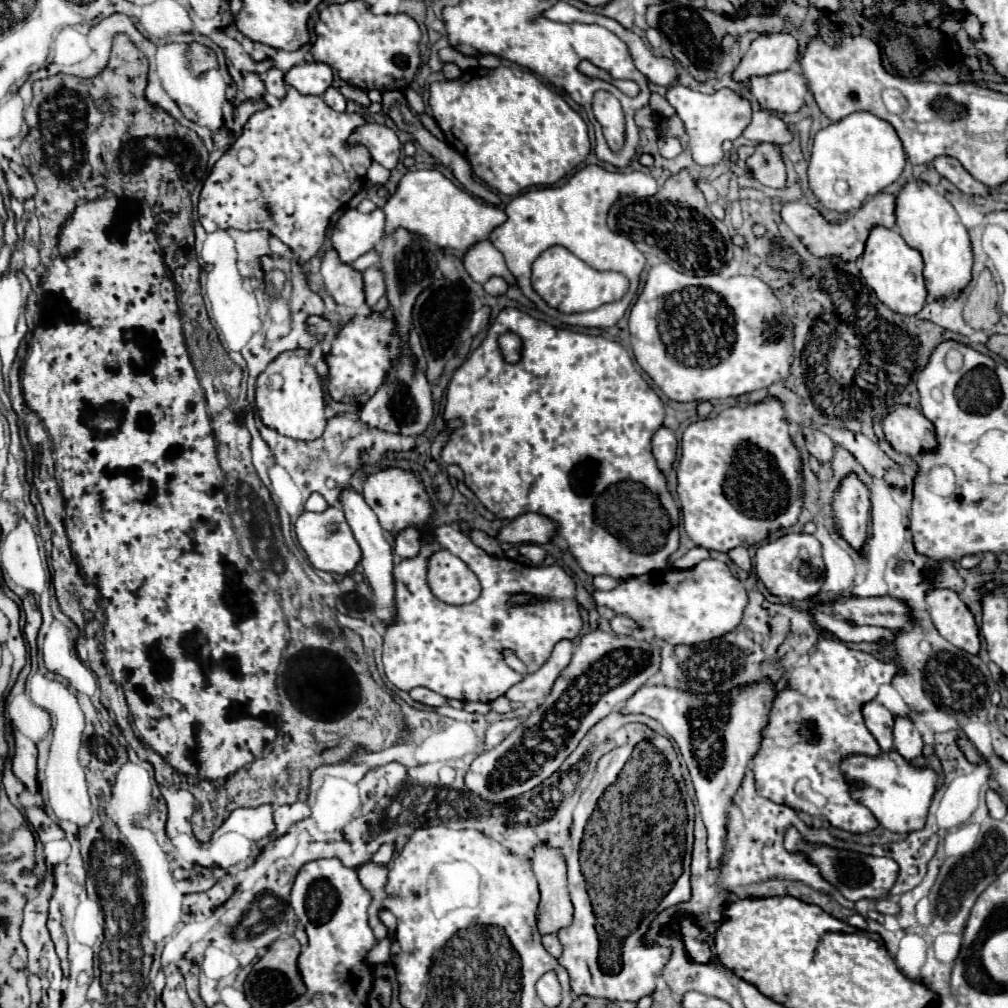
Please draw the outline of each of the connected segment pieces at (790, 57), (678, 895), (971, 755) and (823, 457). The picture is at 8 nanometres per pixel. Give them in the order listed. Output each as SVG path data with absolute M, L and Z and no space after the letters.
M766 33L758 35L746 57L740 61L734 71L734 79L748 83L748 77L754 75L770 75L778 71L786 71L796 65L800 57L800 47L796 37L790 33Z
M686 839L686 853L684 853L684 861L682 861L682 873L678 875L678 879L674 881L672 889L660 899L658 903L658 911L676 905L680 901L688 901L690 899L690 853L692 853L692 839Z
M960 739L960 741L958 741L958 745L962 747L962 751L964 751L964 755L966 755L966 759L968 759L968 761L972 761L972 763L980 763L980 761L984 759L984 757L982 757L982 755L980 755L980 753L978 753L978 751L968 743L968 741Z
M804 429L804 437L806 437L806 445L808 445L808 451L820 461L820 463L828 463L832 461L832 455L834 455L834 443L820 431L816 429Z

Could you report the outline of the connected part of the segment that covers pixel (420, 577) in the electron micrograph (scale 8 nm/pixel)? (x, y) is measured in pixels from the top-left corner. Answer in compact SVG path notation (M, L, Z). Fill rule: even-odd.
M442 525L426 533L420 555L416 555L414 559L404 559L394 567L394 585L396 585L396 597L394 597L396 613L394 613L394 621L386 627L384 633L382 663L384 663L386 679L402 691L410 691L414 687L428 687L446 699L490 703L500 695L504 695L512 685L524 679L524 675L520 675L518 671L506 665L504 661L506 649L514 651L514 655L526 665L526 673L534 673L548 661L558 641L576 639L582 629L582 617L576 603L576 583L562 567L558 565L532 567L522 561L492 557L484 549L476 547L470 541L470 537L464 535L454 525ZM436 549L452 551L478 575L482 593L476 601L468 605L446 605L432 595L426 583L426 561ZM514 595L532 595L536 603L514 605L512 603Z

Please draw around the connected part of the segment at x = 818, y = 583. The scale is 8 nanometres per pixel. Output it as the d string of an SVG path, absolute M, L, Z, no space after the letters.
M786 533L776 541L762 543L756 549L756 575L766 585L766 589L788 601L804 601L814 597L824 583L824 561L822 561L822 545L814 535L808 533Z

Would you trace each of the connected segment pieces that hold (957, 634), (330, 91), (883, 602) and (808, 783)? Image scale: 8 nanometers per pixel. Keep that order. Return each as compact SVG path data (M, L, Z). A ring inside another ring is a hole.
M932 589L926 597L928 611L940 635L956 647L978 655L980 651L980 629L974 621L972 611L952 589Z
M328 87L326 93L322 95L322 99L324 99L324 103L326 103L328 107L332 107L334 111L344 111L344 107L346 107L346 99L344 99L344 97L340 95L340 91L334 89L334 87Z
M866 597L850 601L828 603L836 615L842 615L854 625L876 625L886 629L900 629L912 619L902 601L890 597Z
M822 633L822 639L818 641L818 649L810 655L806 667L794 667L788 673L788 685L776 693L774 703L768 713L768 723L762 729L762 743L756 755L752 757L752 771L756 781L756 791L780 805L792 807L794 811L804 811L808 815L822 815L830 821L832 827L848 831L848 833L870 833L880 823L874 817L874 813L858 803L852 797L852 787L860 787L860 781L850 781L840 765L850 755L868 755L868 757L880 757L880 747L876 745L876 739L872 733L868 733L868 727L864 725L862 707L872 701L880 689L880 685L890 683L890 679L896 673L896 667L892 663L884 663L876 659L870 653L850 649L842 641L836 641L832 633Z

